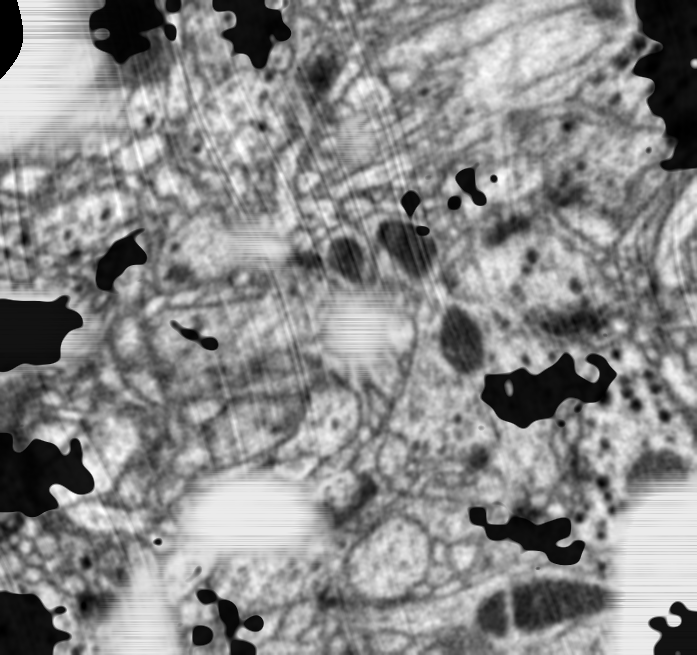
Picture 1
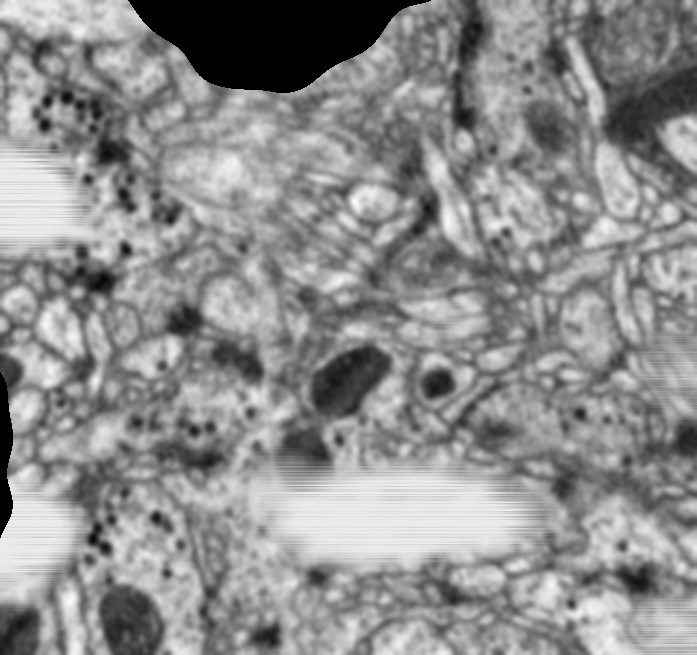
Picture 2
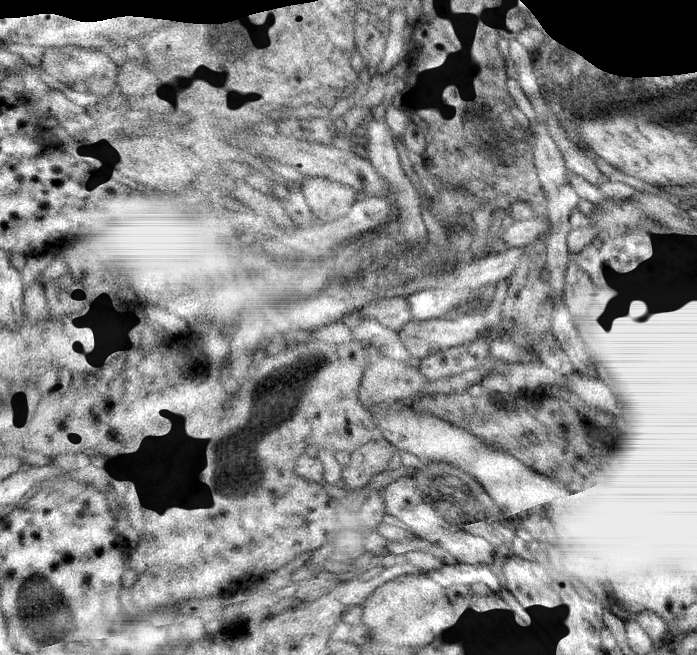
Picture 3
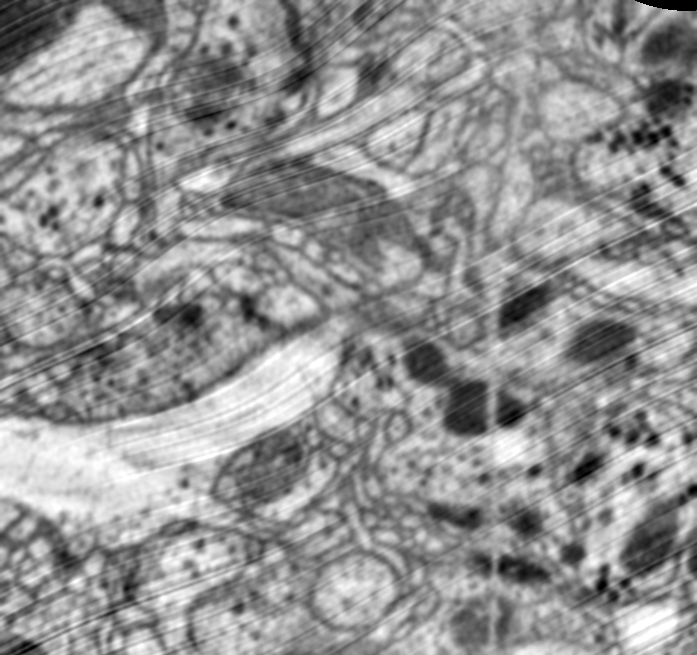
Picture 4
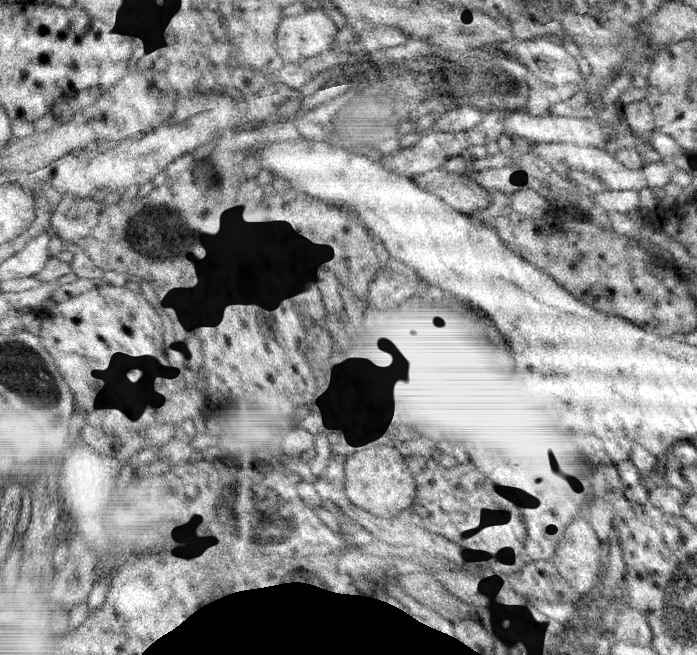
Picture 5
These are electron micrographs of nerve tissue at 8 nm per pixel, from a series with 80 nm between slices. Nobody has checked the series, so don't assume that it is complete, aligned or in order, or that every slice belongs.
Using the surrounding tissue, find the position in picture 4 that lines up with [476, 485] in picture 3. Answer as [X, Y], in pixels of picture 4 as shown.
[250, 444]

